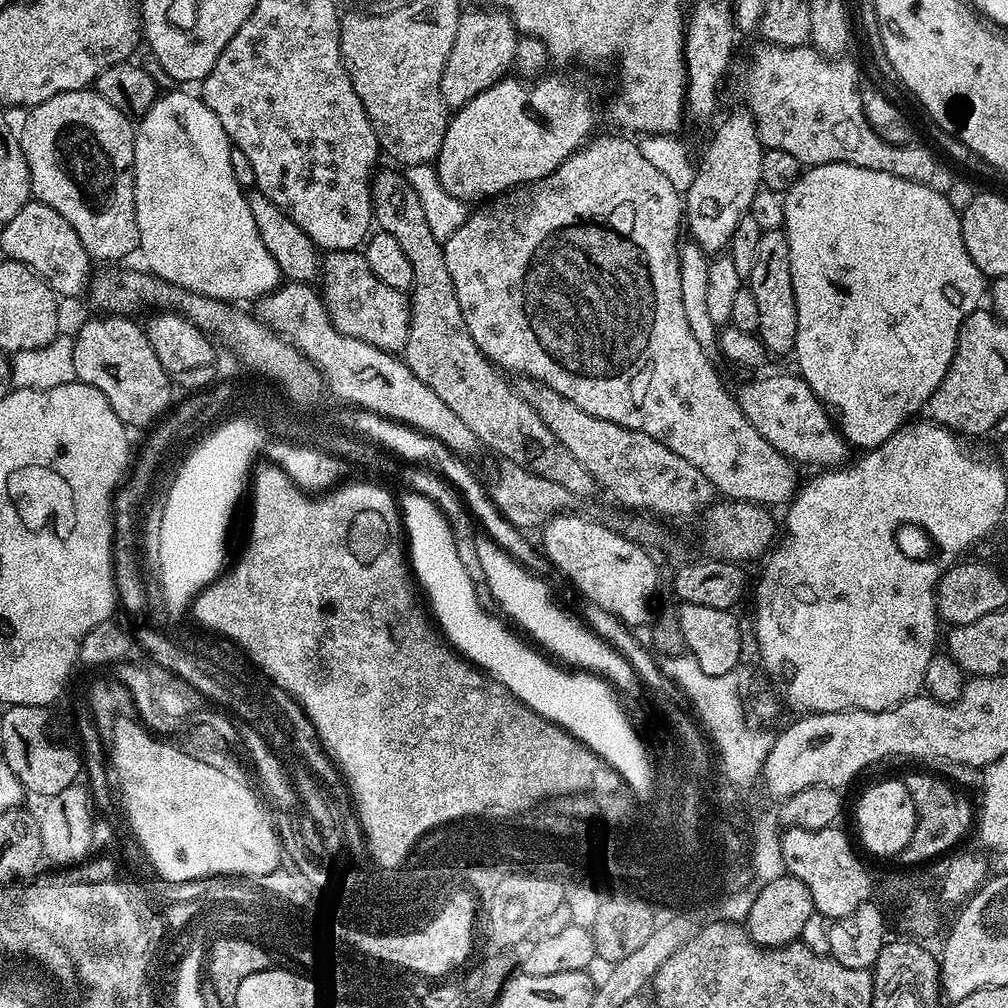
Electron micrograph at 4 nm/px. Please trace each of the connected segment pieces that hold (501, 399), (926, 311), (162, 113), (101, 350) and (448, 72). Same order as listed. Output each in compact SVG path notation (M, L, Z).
M380 170L373 175L372 218L379 231L390 234L390 238L398 241L398 246L402 246L402 254L406 254L412 267L408 337L402 353L402 359L408 365L408 369L418 378L422 378L422 382L426 382L426 386L430 386L430 390L434 390L434 394L438 394L438 398L442 398L442 402L446 402L446 406L450 406L450 410L454 410L454 414L458 414L458 418L462 418L462 422L466 422L470 430L474 430L477 441L483 447L485 444L486 447L493 448L497 457L515 464L530 463L534 474L550 478L550 482L558 482L558 486L566 486L566 490L570 490L576 496L587 498L592 488L594 489L594 481L586 466L582 466L582 462L578 462L578 458L574 458L574 454L570 454L570 450L566 450L566 446L562 446L562 442L558 442L558 438L550 434L546 422L538 418L534 406L530 406L530 402L523 400L513 385L511 388L500 377L503 375L496 365L480 353L474 338L470 338L470 330L458 306L450 270L446 270L443 243L434 238L434 233L430 231L430 225L426 222L426 213L422 210L422 201L419 200L418 194L414 194L414 186L410 186L399 171Z
M818 164L801 171L798 182L794 182L792 189L783 193L782 231L790 242L790 274L798 306L798 334L794 349L796 364L800 367L798 372L838 421L841 436L853 449L876 448L923 409L930 394L938 390L938 382L946 378L946 370L954 358L962 322L971 312L981 307L980 299L983 296L985 299L986 296L986 277L982 270L978 270L978 266L974 266L974 258L970 258L966 250L966 242L960 229L960 213L954 210L954 206L950 206L947 195L941 189L939 192L938 189L931 188L932 186L928 182L898 178L894 174L882 174L882 170L870 170L853 164Z
M165 91L157 95L155 102L145 116L139 117L138 127L135 129L136 141L134 142L134 210L138 222L138 234L140 235L139 255L144 255L147 271L159 280L165 280L167 284L177 284L188 292L197 292L203 296L209 296L215 300L225 302L240 302L236 300L249 300L255 302L268 295L269 292L280 287L282 277L278 270L278 262L270 258L266 246L262 242L262 234L258 234L258 226L254 226L254 214L250 214L250 206L245 189L240 187L238 178L234 178L234 170L230 166L230 150L234 147L228 139L226 130L222 130L222 122L218 122L218 114L206 106L199 95L191 96L188 92Z
M107 315L86 321L74 332L74 374L79 383L94 386L106 398L129 429L147 429L169 411L174 385L162 370L143 327L127 315Z
M488 6L476 8L473 12L461 11L458 34L454 38L450 58L446 58L446 66L442 70L440 93L444 107L449 110L461 108L466 102L470 102L470 98L478 98L482 90L490 90L490 86L505 79L513 67L517 39L516 25L512 23L509 13Z

